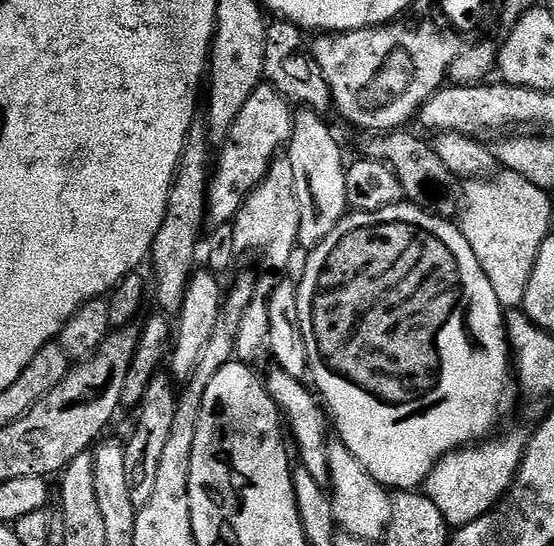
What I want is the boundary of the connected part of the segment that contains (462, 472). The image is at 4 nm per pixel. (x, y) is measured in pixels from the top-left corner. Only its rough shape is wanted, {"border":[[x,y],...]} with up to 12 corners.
{"border":[[527,437],[447,456],[430,496],[451,529],[489,512],[518,477]]}

